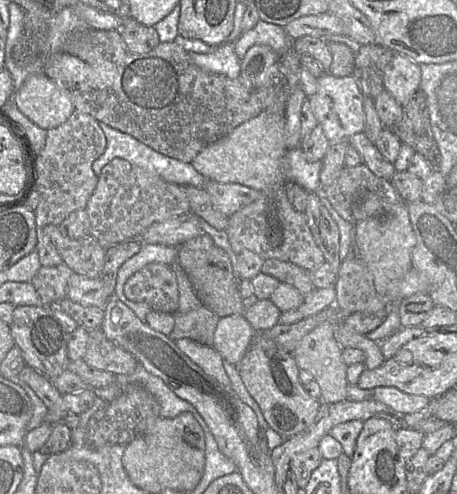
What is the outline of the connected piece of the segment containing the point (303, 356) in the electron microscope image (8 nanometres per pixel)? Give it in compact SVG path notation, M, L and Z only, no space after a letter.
M334 320L324 321L305 335L291 352L299 369L310 372L320 386L320 401L327 404L341 402L347 398L347 365L343 361L342 347L334 335Z

